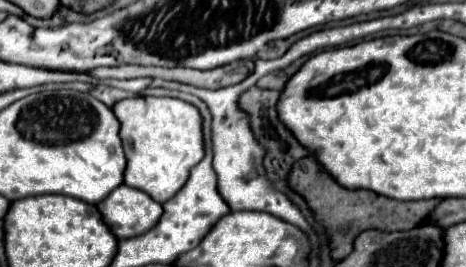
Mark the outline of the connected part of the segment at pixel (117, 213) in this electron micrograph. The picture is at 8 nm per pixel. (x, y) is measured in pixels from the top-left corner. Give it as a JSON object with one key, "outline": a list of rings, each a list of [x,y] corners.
{"outline":[[[128,185],[116,187],[112,195],[102,199],[96,207],[102,215],[102,221],[118,239],[146,233],[158,223],[162,215],[160,203]]]}

